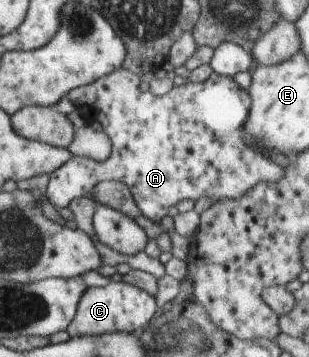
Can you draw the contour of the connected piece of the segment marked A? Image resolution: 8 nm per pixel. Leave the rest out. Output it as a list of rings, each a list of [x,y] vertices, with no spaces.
[[[121,67],[111,74],[97,79],[95,83],[76,88],[75,91],[69,92],[69,98],[73,101],[77,110],[83,113],[83,116],[88,120],[89,124],[92,124],[94,121],[99,121],[103,125],[103,131],[105,131],[112,140],[112,153],[109,155],[109,158],[103,160],[103,162],[97,162],[97,160],[87,158],[86,156],[83,156],[83,158],[81,158],[81,156],[72,156],[69,162],[65,162],[61,168],[54,170],[49,175],[49,183],[46,189],[47,196],[55,207],[67,207],[73,199],[89,195],[97,185],[104,181],[121,181],[130,188],[136,205],[141,209],[144,216],[151,218],[151,220],[161,221],[164,216],[167,215],[167,212],[169,212],[169,208],[175,206],[178,202],[181,202],[181,200],[189,200],[190,198],[196,201],[198,198],[201,198],[201,196],[209,196],[209,198],[213,198],[213,202],[220,201],[221,199],[234,199],[243,195],[245,191],[251,190],[261,181],[278,181],[284,175],[283,167],[266,159],[266,157],[260,153],[258,146],[255,143],[250,143],[246,139],[245,124],[247,124],[250,116],[252,97],[247,89],[245,90],[239,87],[230,76],[223,76],[213,72],[206,81],[194,83],[188,80],[186,84],[174,86],[171,91],[163,96],[155,96],[150,91],[141,91],[139,89],[139,83],[142,78],[143,77],[137,73]]]

